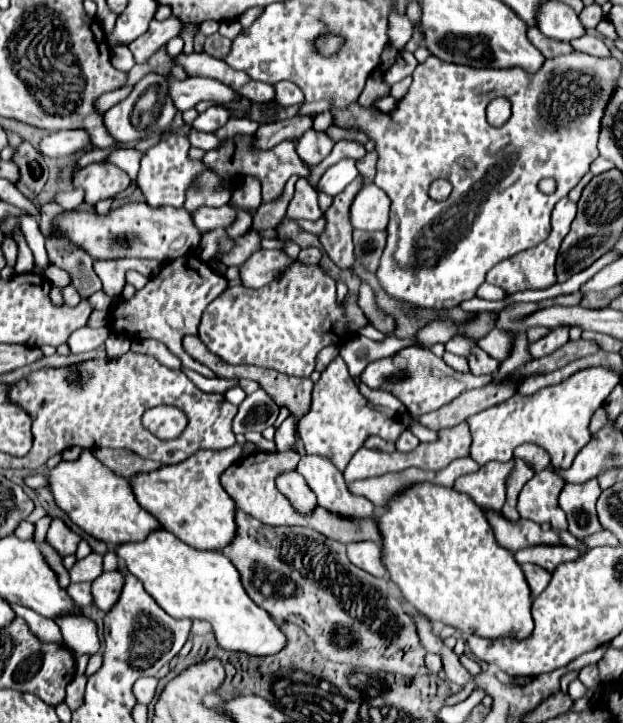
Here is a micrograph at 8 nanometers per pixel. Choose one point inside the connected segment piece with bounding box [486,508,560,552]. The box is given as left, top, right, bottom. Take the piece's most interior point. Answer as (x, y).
(513, 534)

